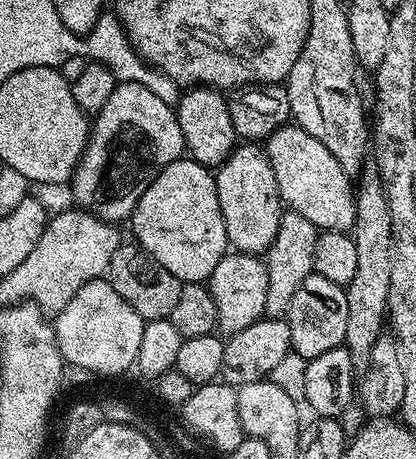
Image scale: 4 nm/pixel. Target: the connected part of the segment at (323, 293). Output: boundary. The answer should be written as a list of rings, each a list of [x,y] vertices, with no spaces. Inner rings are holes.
[[[313,273],[302,280],[298,292],[294,292],[294,300],[290,300],[290,308],[286,321],[290,328],[292,341],[291,353],[306,359],[322,356],[322,352],[339,350],[344,346],[346,336],[346,296],[345,287],[334,284],[334,280],[326,280],[326,276]]]

